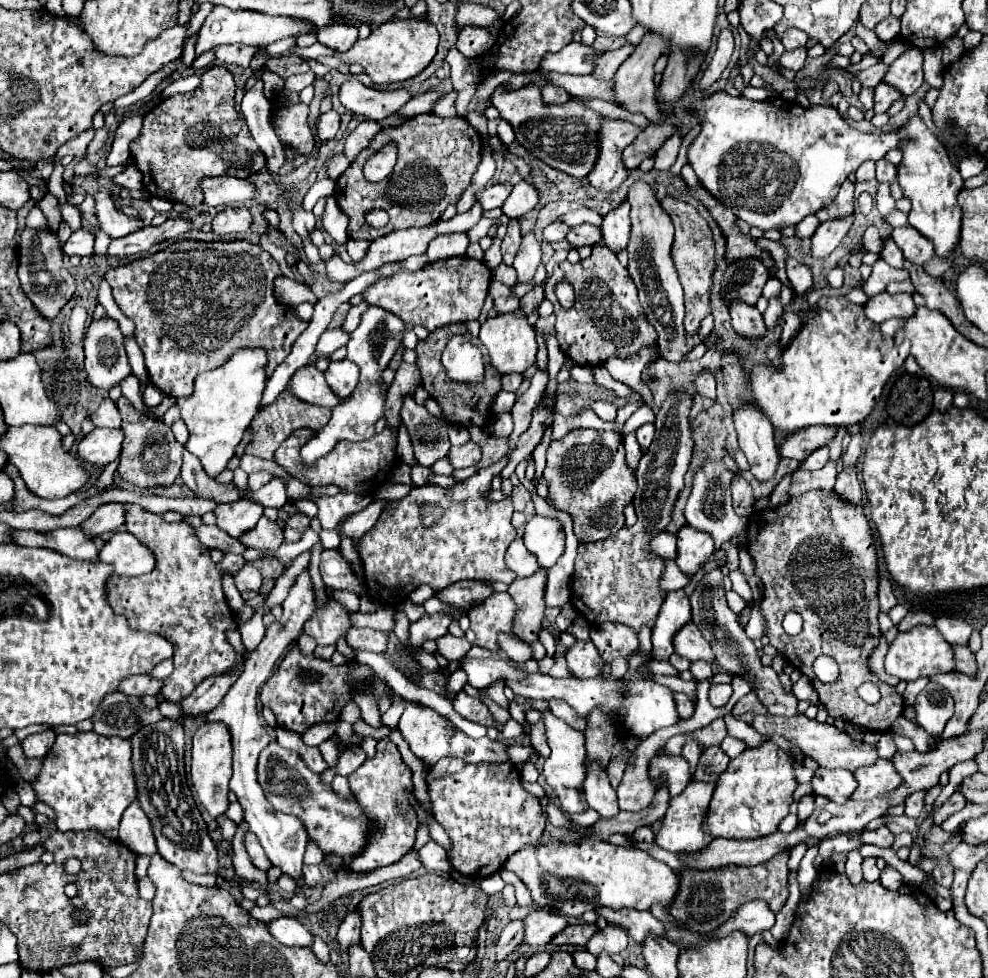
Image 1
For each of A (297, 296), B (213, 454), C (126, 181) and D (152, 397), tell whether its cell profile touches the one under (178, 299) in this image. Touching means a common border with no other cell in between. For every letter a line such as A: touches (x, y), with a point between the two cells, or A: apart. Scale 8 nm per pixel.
A: touches (274, 294)
B: touches (225, 361)
C: apart
D: touches (157, 388)

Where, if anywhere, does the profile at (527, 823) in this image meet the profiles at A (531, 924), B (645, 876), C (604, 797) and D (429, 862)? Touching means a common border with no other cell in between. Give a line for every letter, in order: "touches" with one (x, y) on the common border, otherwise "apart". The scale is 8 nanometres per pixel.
A: apart
B: touches (520, 849)
C: apart
D: touches (450, 860)

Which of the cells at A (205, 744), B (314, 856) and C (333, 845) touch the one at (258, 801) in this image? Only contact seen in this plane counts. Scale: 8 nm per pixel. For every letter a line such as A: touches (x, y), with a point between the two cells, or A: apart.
A: touches (231, 746)
B: touches (304, 851)
C: touches (269, 801)

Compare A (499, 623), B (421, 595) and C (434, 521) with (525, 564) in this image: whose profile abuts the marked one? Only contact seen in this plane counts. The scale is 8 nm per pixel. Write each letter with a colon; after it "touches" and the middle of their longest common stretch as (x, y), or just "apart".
A: apart
B: apart
C: touches (506, 562)

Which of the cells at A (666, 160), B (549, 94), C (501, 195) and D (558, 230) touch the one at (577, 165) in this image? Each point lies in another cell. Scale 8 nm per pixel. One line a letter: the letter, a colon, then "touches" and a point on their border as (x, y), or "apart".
A: apart
B: touches (550, 104)
C: apart
D: apart

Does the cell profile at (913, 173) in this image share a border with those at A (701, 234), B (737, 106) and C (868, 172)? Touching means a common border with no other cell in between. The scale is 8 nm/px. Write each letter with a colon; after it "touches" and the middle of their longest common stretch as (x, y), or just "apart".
A: apart
B: touches (897, 139)
C: apart

